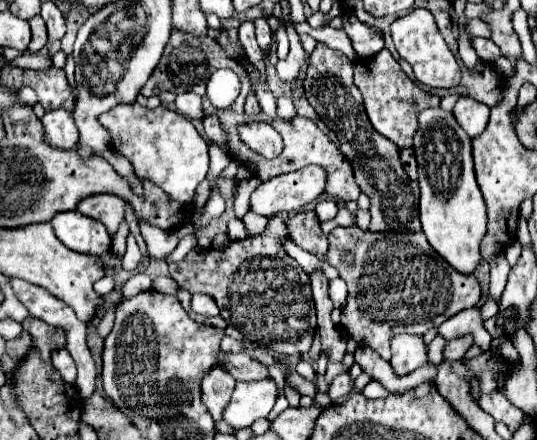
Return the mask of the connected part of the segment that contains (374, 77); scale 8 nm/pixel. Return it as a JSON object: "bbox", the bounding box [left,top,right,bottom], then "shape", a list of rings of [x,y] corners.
{"bbox":[352,48,440,150],"shape":[[[388,48],[380,50],[372,58],[358,58],[352,62],[354,66],[354,84],[362,92],[364,108],[370,124],[378,134],[392,140],[400,150],[414,146],[414,132],[418,130],[418,114],[426,108],[438,108],[440,96],[434,96],[422,90],[414,80],[406,76]]]}

